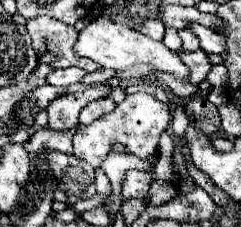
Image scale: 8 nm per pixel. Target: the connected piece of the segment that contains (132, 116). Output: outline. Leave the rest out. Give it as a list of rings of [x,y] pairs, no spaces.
[[[145,93],[127,95],[125,101],[113,109],[113,113],[103,115],[101,119],[97,119],[91,125],[77,127],[77,131],[73,135],[73,155],[81,161],[91,163],[93,167],[99,167],[109,153],[109,145],[117,141],[117,143],[123,143],[125,147],[129,147],[129,151],[133,155],[139,155],[145,159],[151,153],[155,153],[155,149],[159,145],[159,135],[163,131],[167,131],[169,119],[171,119],[171,111],[169,111],[167,103],[159,103],[157,99],[153,99],[151,95],[145,95]]]

